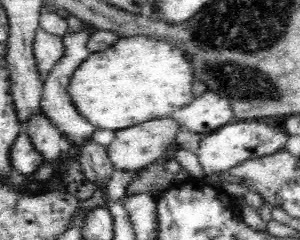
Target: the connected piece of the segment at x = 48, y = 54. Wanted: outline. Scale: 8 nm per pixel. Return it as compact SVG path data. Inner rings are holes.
M39 27L33 42L33 53L37 62L39 80L43 84L50 75L50 68L64 54L62 37L50 34Z

